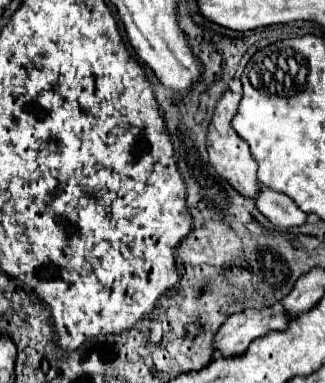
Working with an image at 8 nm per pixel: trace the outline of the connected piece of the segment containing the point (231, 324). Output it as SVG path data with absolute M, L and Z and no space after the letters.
M280 303L230 315L214 335L214 351L222 357L244 355L248 345L270 331L284 331L288 317Z

